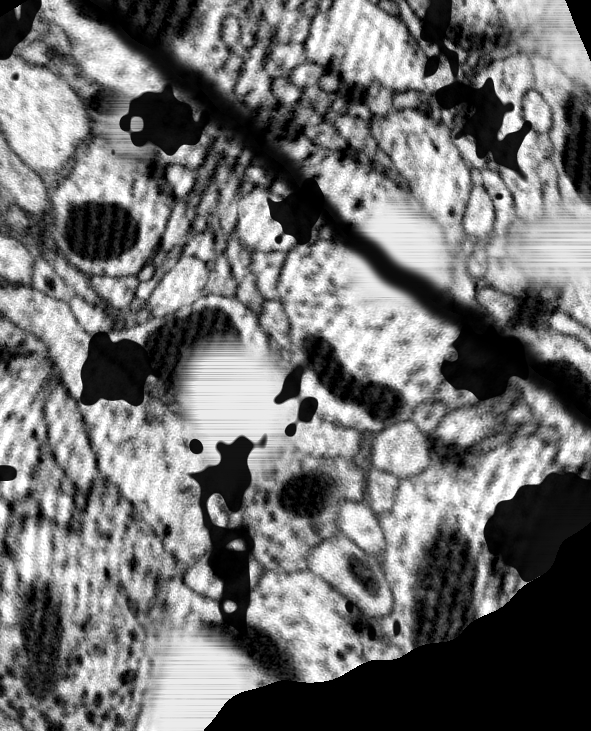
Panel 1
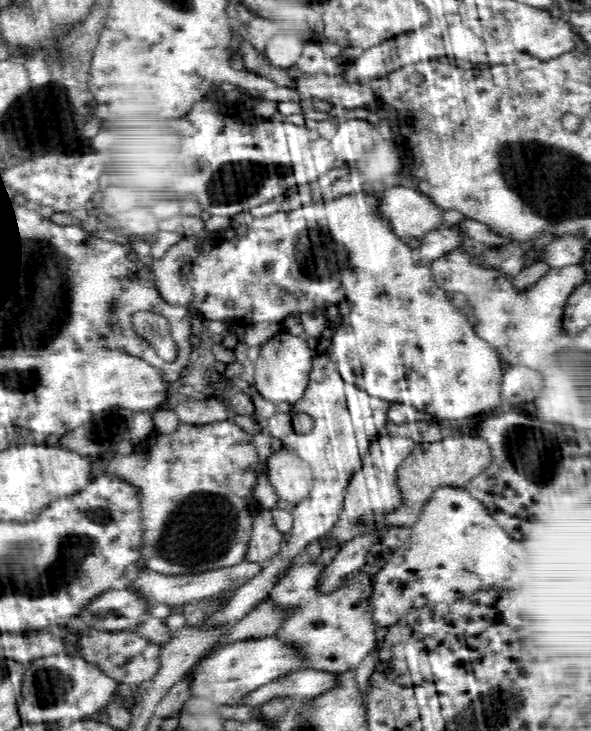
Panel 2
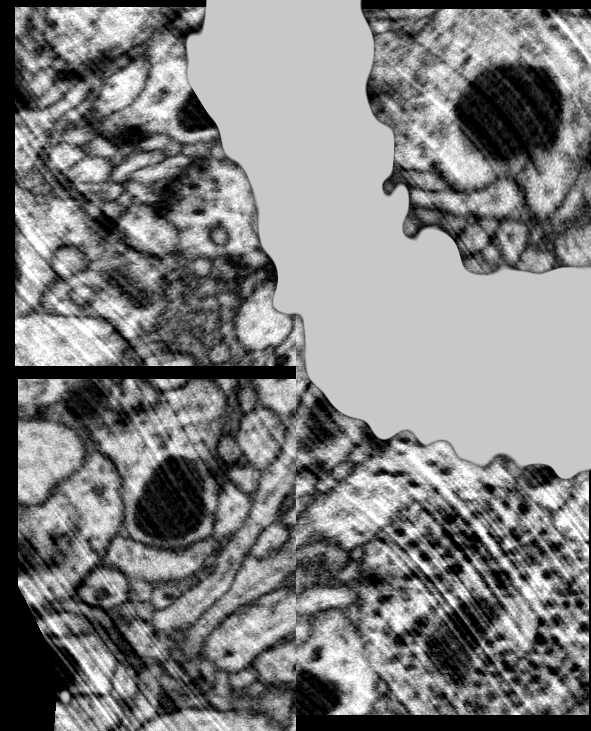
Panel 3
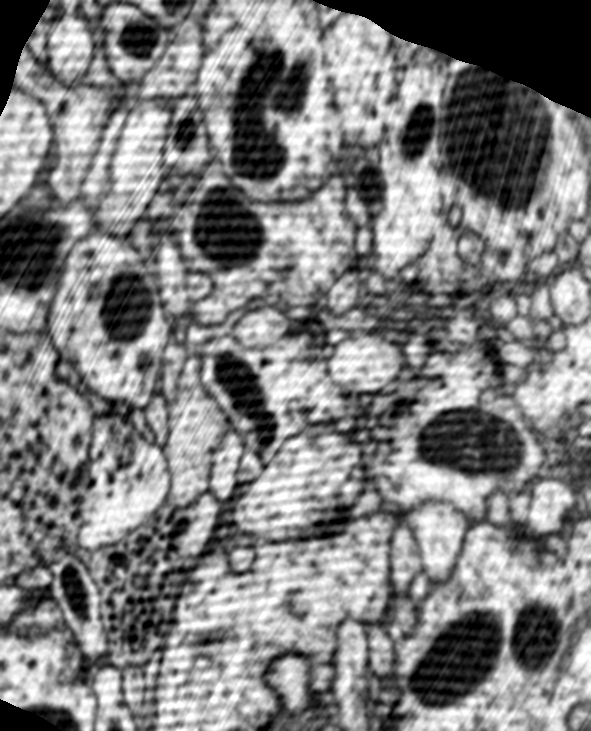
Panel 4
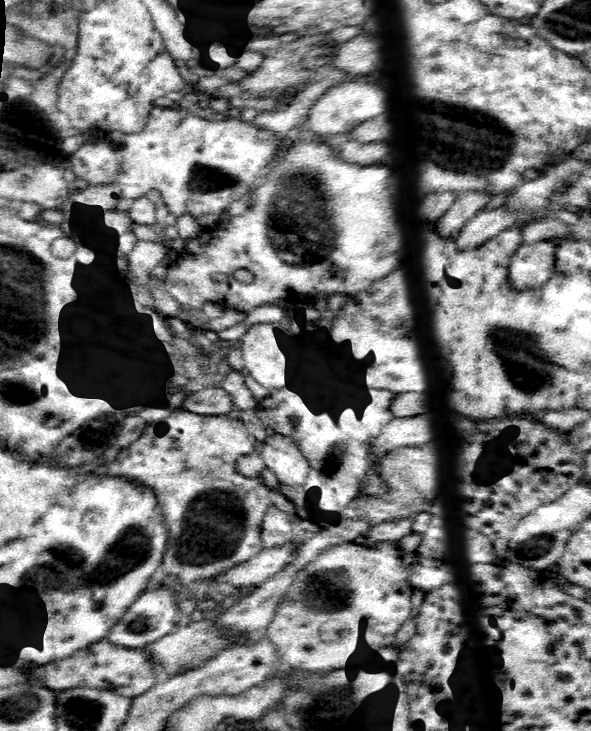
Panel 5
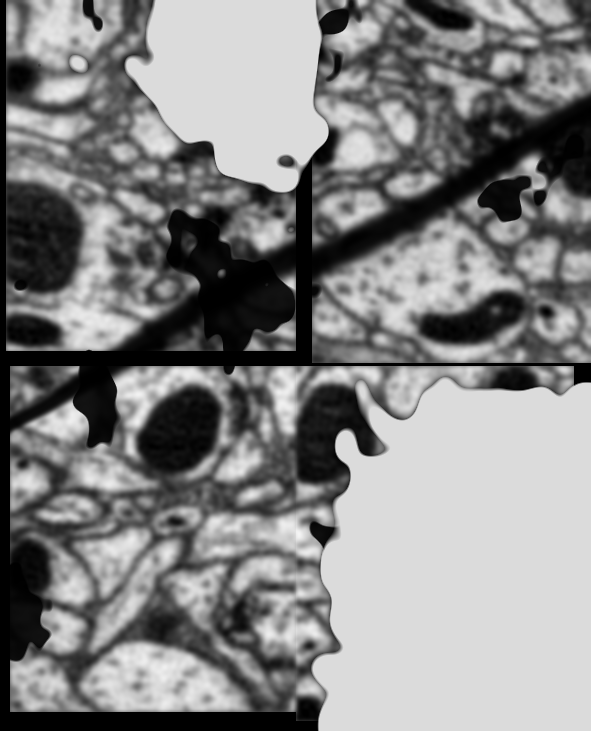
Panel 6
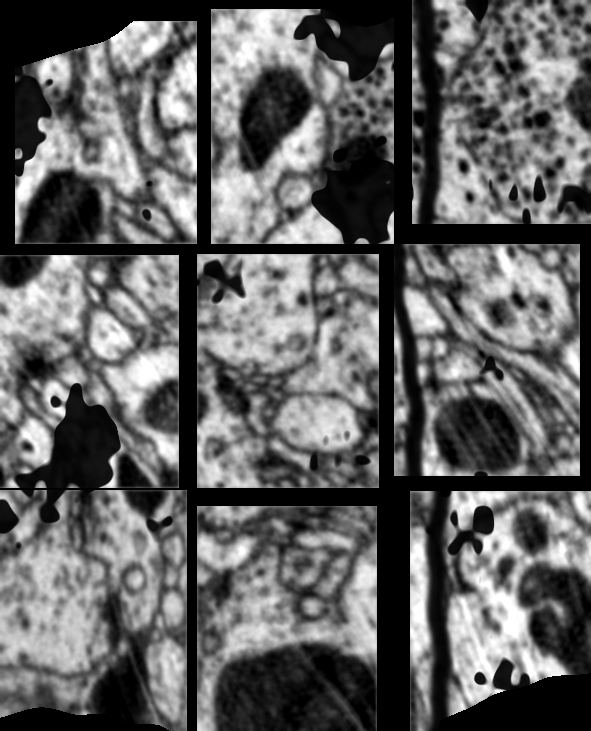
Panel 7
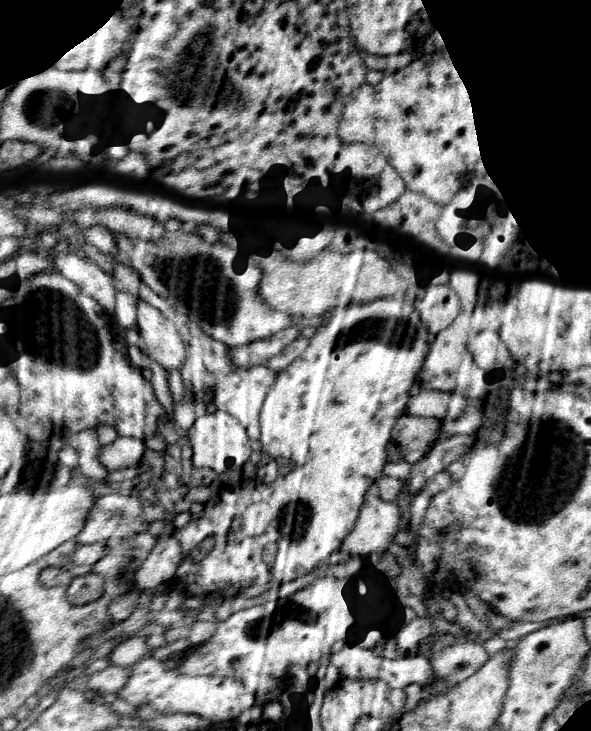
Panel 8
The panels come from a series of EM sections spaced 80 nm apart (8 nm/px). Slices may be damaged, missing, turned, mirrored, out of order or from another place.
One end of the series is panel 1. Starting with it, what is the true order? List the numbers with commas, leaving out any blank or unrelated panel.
1, 6, 8, 3, 2, 7, 5, 4

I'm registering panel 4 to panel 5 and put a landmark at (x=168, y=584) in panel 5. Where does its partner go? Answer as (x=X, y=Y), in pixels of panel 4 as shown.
(x=207, y=166)

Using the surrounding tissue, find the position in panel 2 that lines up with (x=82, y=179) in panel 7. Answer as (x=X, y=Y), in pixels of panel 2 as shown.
(x=589, y=204)

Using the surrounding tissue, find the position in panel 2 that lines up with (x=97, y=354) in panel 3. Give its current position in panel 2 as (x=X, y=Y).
(x=126, y=395)

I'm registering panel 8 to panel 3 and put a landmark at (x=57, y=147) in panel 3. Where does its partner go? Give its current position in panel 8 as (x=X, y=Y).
(x=116, y=689)

